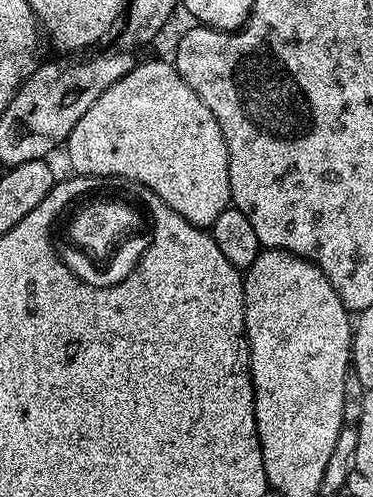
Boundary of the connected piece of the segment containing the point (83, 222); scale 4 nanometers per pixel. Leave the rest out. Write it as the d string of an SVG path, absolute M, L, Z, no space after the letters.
M91 187L89 192L80 194L66 208L54 226L52 239L54 249L65 253L66 243L86 244L94 252L94 269L89 279L98 288L124 282L128 274L146 253L150 237L154 235L154 220L146 204L129 187L98 188Z

